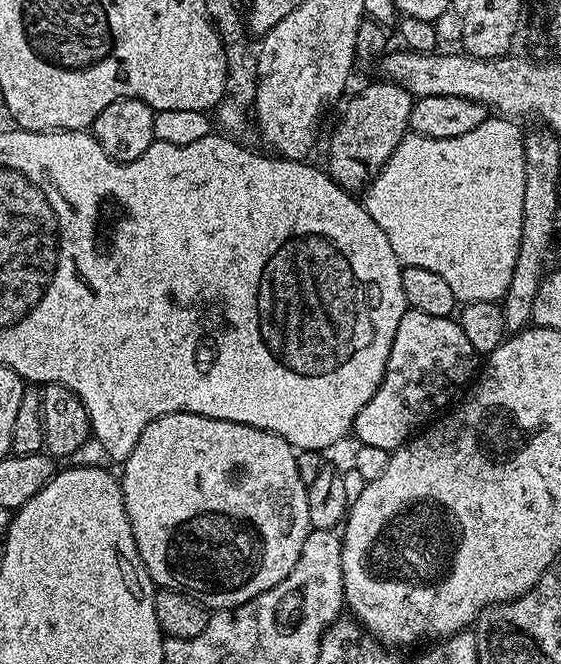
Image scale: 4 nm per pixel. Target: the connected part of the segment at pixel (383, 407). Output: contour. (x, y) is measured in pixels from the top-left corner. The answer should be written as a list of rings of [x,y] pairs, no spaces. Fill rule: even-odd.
[[[409,308],[402,314],[402,322],[398,322],[398,330],[394,334],[394,346],[386,362],[384,381],[380,383],[374,398],[366,402],[366,406],[356,419],[354,436],[357,436],[357,441],[366,446],[378,446],[378,450],[386,450],[390,454],[407,444],[429,421],[439,417],[442,410],[447,409],[461,395],[462,390],[469,387],[478,368],[476,360],[478,354],[474,346],[470,346],[466,334],[462,334],[462,326],[452,316],[422,314],[422,310]]]

